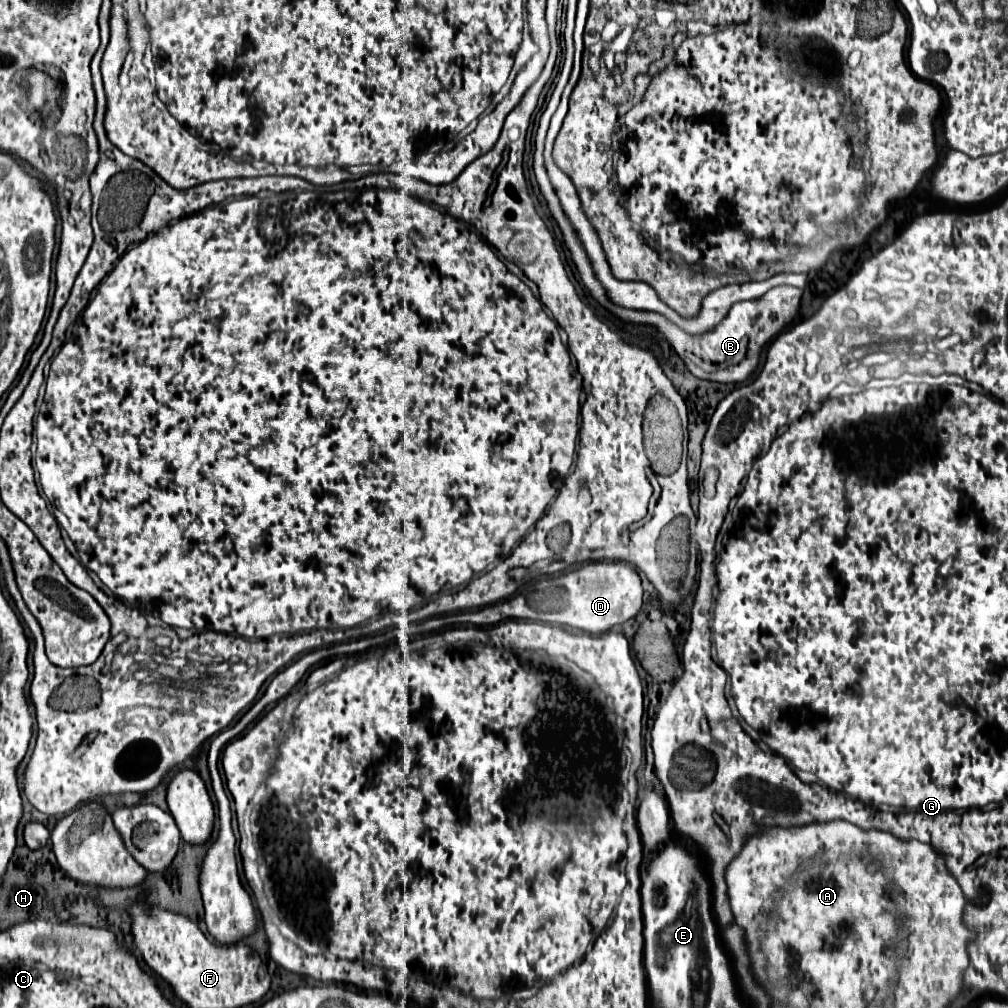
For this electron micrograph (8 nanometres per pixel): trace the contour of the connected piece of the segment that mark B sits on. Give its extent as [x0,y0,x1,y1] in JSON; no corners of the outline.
[533,146,801,384]

